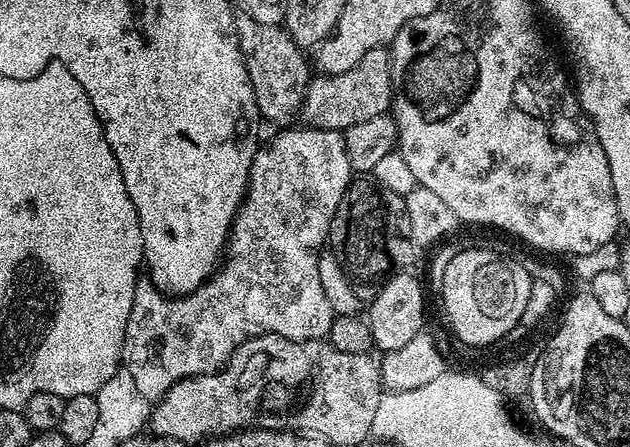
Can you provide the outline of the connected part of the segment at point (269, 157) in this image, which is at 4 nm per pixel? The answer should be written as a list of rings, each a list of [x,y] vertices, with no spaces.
[[[309,126],[307,128],[299,128],[300,130],[288,130],[292,128],[284,128],[280,135],[277,138],[272,138],[268,143],[261,145],[257,149],[254,160],[252,161],[252,167],[248,173],[248,190],[244,193],[244,201],[240,204],[240,211],[236,214],[236,219],[232,222],[232,230],[228,233],[228,244],[226,247],[226,253],[218,267],[218,269],[213,272],[208,279],[200,285],[197,290],[190,292],[189,294],[182,294],[179,296],[169,296],[162,294],[160,289],[155,286],[150,280],[140,280],[137,281],[136,287],[134,288],[134,304],[130,304],[130,320],[126,320],[126,328],[124,329],[124,353],[122,355],[122,366],[123,369],[128,370],[132,376],[134,376],[135,386],[138,388],[138,392],[141,393],[141,396],[147,400],[158,400],[163,394],[168,391],[171,386],[178,384],[178,380],[183,378],[189,378],[195,374],[209,374],[215,370],[220,369],[220,367],[226,364],[226,360],[229,358],[238,346],[241,346],[247,338],[257,338],[259,334],[277,334],[278,336],[286,336],[290,340],[310,340],[311,338],[324,338],[325,335],[329,333],[331,328],[334,315],[332,309],[330,308],[330,303],[326,301],[326,295],[322,292],[322,283],[318,276],[318,260],[320,259],[322,251],[325,249],[326,243],[328,242],[328,229],[330,224],[334,220],[334,212],[338,208],[338,204],[342,200],[342,196],[346,192],[349,182],[352,181],[354,177],[354,171],[350,160],[346,156],[346,144],[344,143],[343,133],[339,130],[327,130],[326,128],[318,128],[317,126]]]

